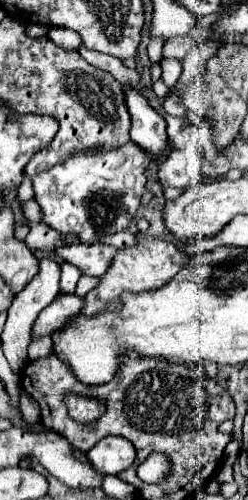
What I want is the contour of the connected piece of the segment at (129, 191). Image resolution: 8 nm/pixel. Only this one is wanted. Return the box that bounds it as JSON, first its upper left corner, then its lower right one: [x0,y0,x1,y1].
[33,142,151,244]

